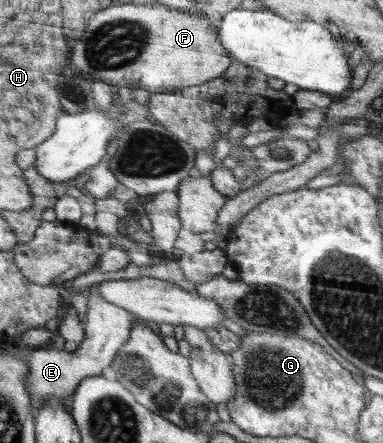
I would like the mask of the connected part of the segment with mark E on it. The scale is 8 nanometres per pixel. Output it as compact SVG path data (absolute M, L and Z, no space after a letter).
M96 284L89 287L88 310L83 321L84 330L87 336L83 344L76 351L69 352L58 349L31 349L27 350L24 360L28 363L28 394L33 398L39 398L41 402L48 398L58 398L66 400L80 386L80 382L85 378L104 374L116 357L117 351L128 341L133 323L139 321L137 315L107 302L96 290Z

